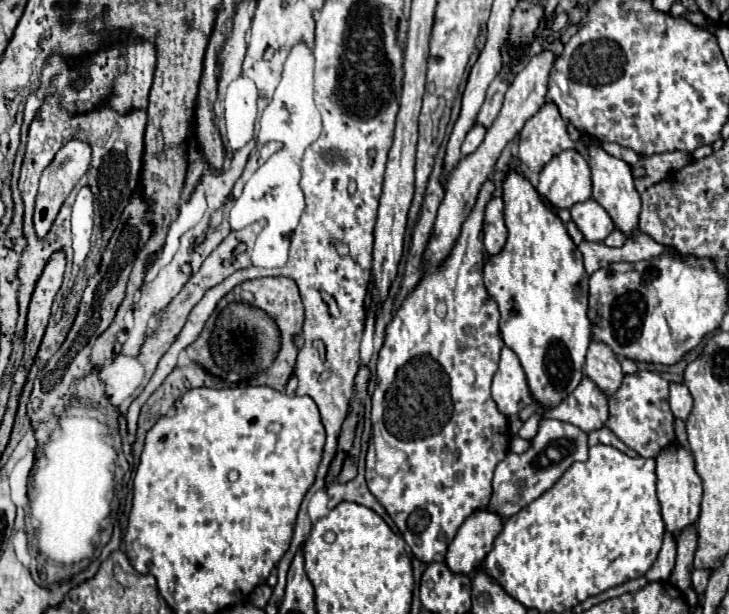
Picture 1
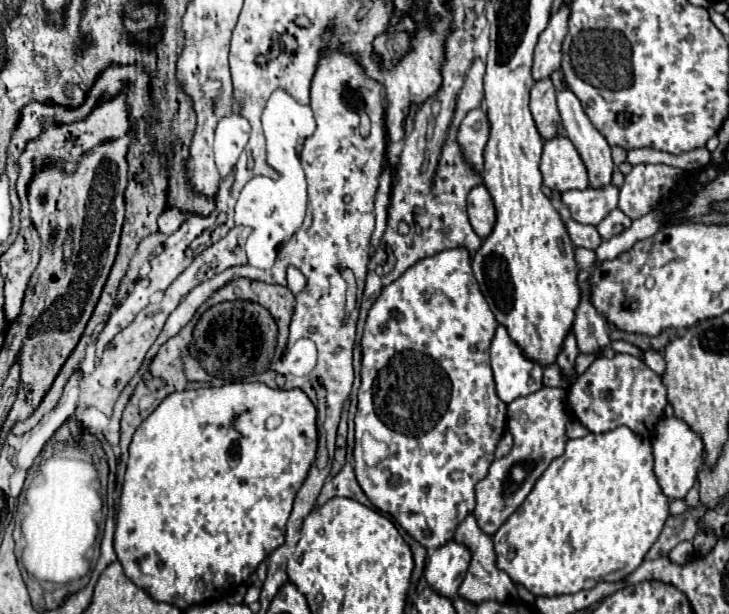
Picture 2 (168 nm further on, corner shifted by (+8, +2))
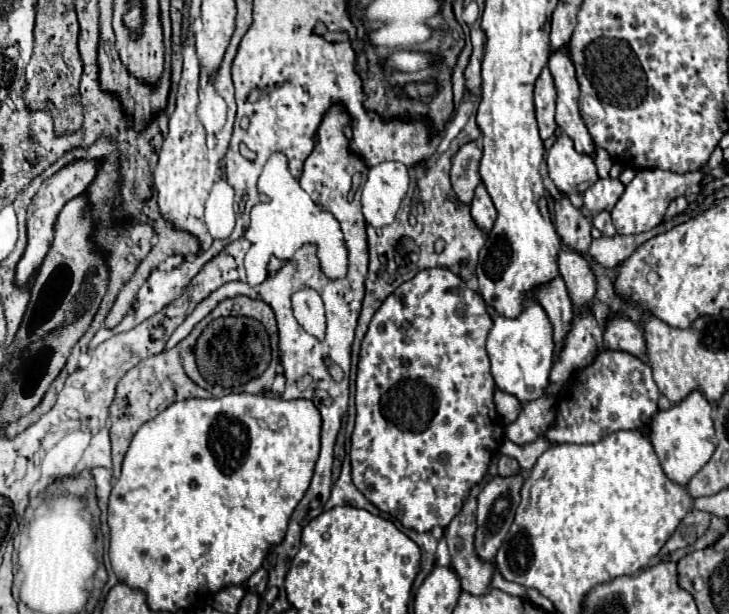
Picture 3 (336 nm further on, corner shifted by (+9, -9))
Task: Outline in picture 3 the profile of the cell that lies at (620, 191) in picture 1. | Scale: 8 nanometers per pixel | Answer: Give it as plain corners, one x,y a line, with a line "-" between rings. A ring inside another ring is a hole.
563,47
563,51
555,51
555,55
549,57
549,69
557,87
557,115
555,115
557,125
561,127
563,133
567,133
575,141
575,149
579,153
593,155
595,145
577,107
579,83
567,47

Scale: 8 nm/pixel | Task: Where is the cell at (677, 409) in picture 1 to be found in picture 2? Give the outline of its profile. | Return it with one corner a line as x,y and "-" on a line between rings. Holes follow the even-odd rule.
644,352
644,362
646,362
648,368
654,370
658,376
664,376
664,372
666,372
666,362
664,362
662,354
658,354
658,352

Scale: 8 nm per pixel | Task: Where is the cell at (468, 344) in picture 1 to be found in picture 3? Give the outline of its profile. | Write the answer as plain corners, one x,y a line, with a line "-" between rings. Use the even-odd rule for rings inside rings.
425,269
417,273
411,281
399,285
379,307
379,311
373,315
373,321
369,323
369,331
361,343
361,357
359,357
359,369
357,369
357,421
351,435
351,469
353,469
353,483
355,487
381,511
389,513
397,521
403,523
407,529
415,529
419,533
431,531
435,525
447,527
451,519
461,511
463,501
469,495
469,489
483,479
487,473
487,465
491,457
501,449
501,443
505,439
505,425
495,409
493,401
493,389
495,381
491,377
489,369
489,357
485,351
485,341
489,335
493,319
487,315
483,297
469,289
455,273
449,269

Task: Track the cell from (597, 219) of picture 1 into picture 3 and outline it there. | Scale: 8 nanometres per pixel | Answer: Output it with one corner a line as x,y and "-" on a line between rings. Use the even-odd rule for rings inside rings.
607,177
607,179
597,179
585,193
583,193
583,205
591,215
599,211
611,211
619,197
623,195
625,185
619,179

